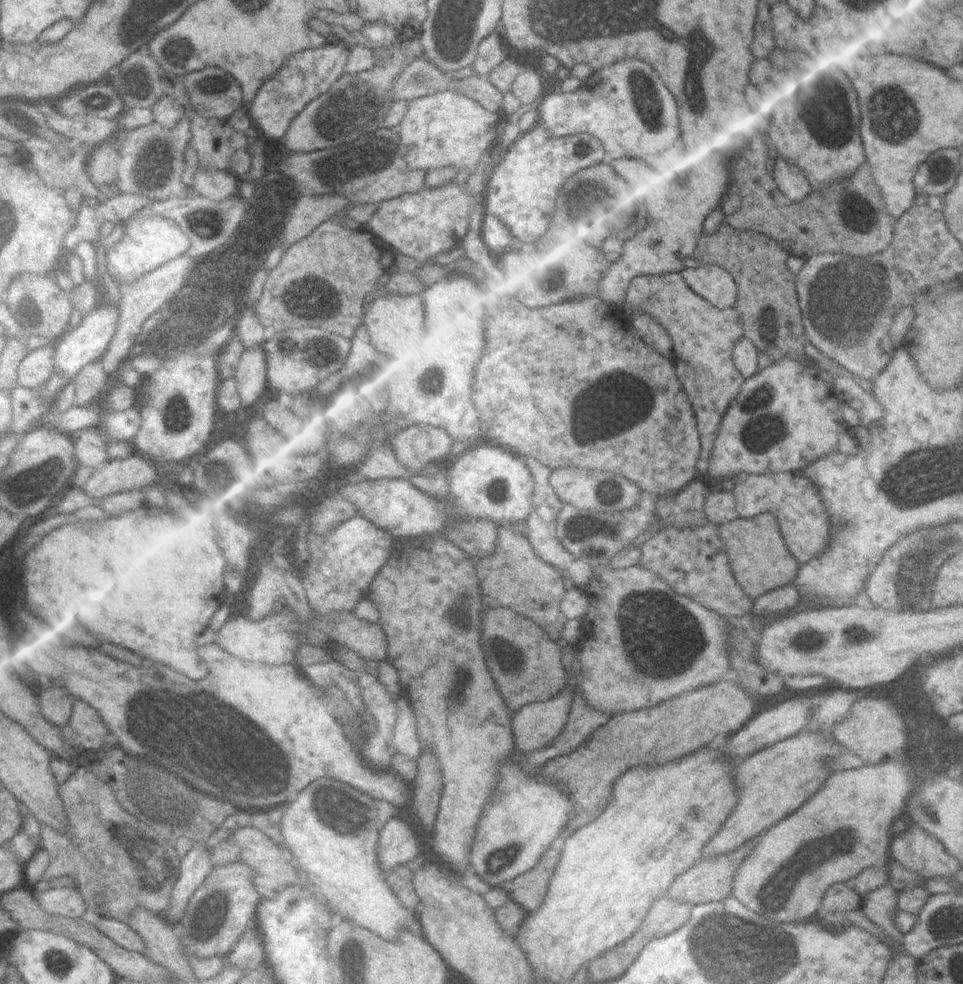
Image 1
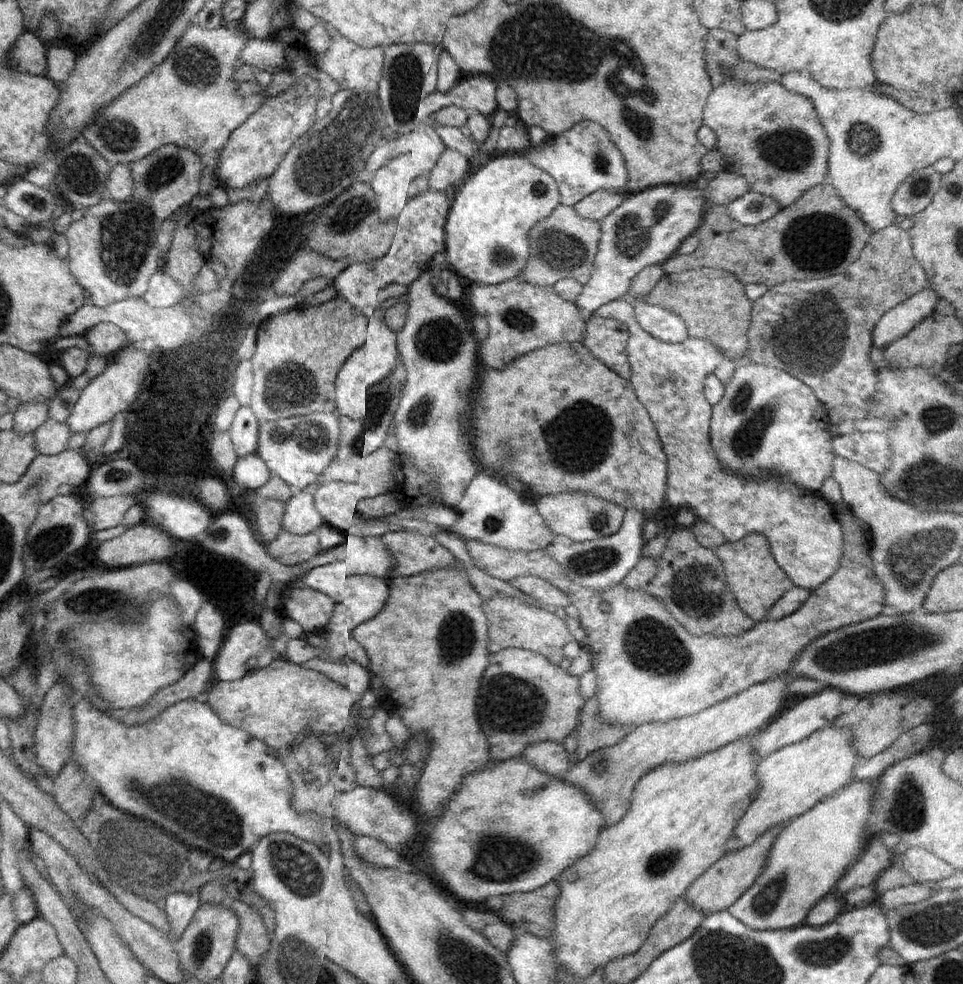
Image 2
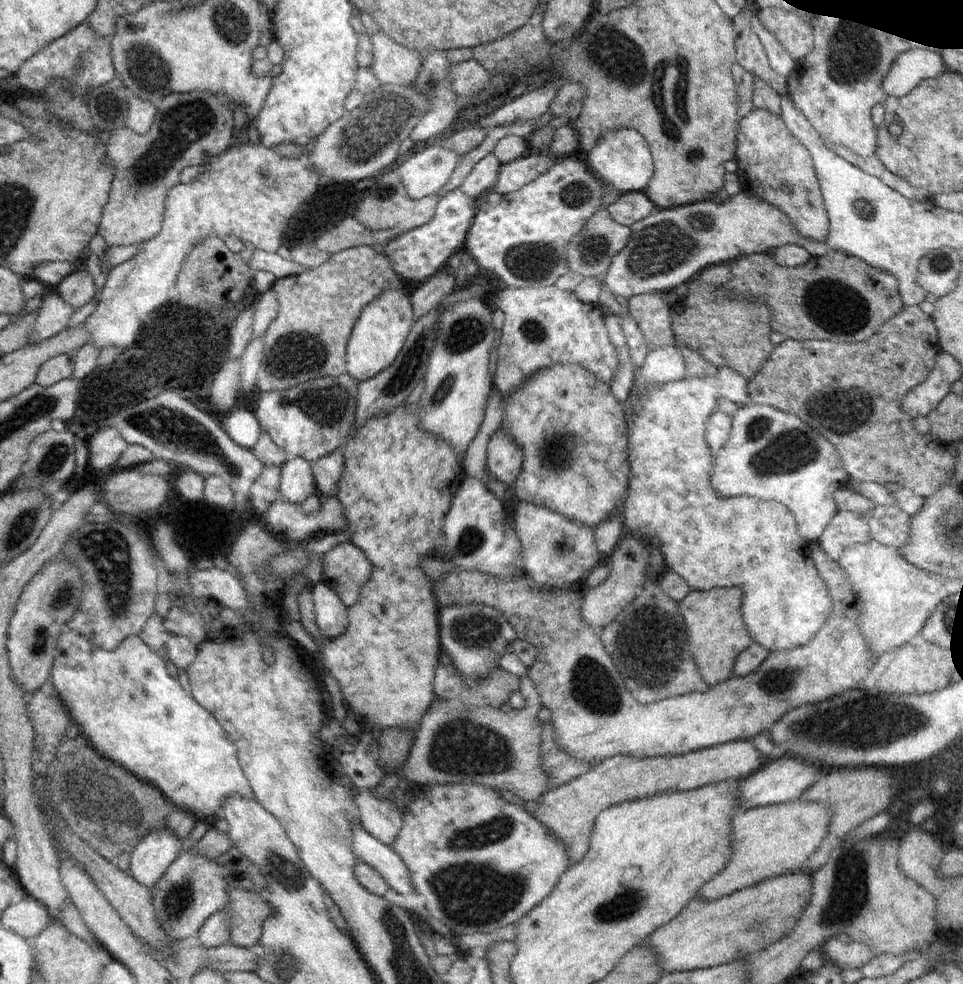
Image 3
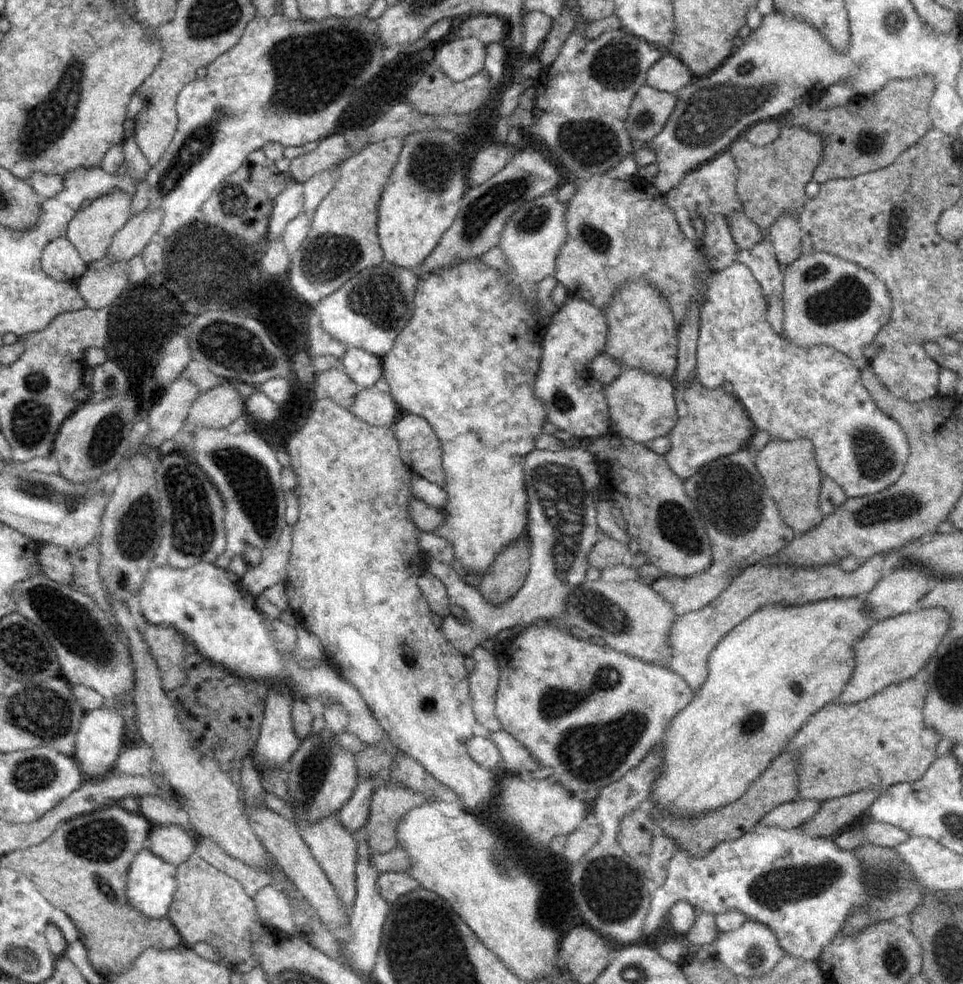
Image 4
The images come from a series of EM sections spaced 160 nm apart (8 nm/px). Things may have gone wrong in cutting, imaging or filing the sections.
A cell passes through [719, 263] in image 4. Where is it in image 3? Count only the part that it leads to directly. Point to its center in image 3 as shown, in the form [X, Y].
[650, 311]

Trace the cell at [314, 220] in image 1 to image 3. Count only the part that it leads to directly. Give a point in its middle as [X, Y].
[350, 234]

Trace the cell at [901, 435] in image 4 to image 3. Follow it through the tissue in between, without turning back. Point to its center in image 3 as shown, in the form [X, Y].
[748, 543]

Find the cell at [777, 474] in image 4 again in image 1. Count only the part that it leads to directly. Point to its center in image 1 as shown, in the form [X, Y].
[761, 563]

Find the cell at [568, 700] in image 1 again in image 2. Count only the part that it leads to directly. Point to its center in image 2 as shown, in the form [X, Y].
[548, 757]

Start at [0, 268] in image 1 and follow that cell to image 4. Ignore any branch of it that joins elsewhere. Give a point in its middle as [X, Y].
[71, 59]

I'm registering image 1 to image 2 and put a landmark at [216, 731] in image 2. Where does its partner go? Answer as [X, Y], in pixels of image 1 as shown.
[240, 663]

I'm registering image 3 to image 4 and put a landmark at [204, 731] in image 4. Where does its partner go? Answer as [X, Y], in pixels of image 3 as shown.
[98, 803]

